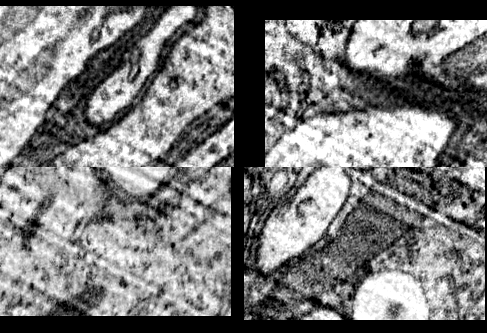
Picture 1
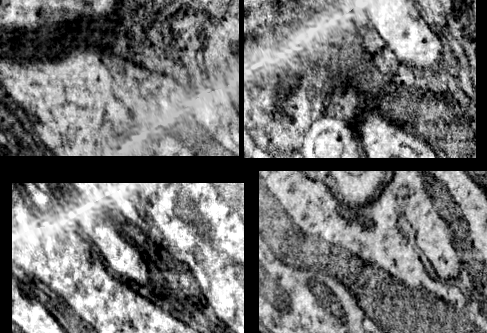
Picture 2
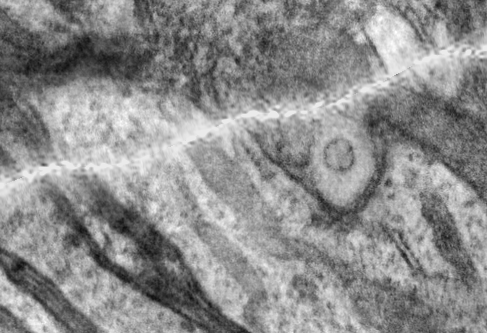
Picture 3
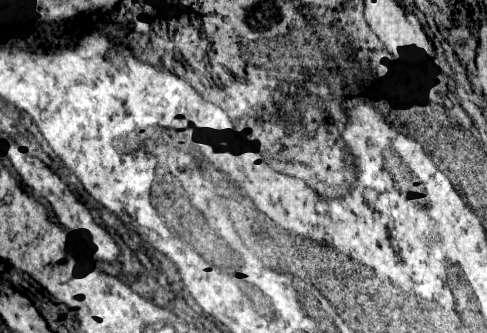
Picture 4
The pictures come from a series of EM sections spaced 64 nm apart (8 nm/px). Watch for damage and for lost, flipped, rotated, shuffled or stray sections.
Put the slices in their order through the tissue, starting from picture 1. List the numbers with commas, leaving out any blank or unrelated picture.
1, 3, 2, 4

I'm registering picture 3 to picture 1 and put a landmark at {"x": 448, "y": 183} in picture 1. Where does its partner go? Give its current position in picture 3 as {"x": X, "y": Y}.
{"x": 272, "y": 32}

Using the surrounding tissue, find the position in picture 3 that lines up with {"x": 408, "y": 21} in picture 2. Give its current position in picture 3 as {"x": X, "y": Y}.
{"x": 405, "y": 38}

